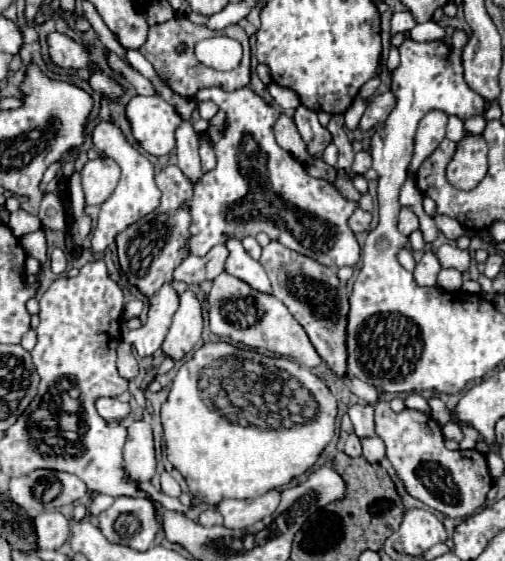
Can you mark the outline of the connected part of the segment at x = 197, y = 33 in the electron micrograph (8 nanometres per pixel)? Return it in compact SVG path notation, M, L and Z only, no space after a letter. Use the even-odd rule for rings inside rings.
M175 16L163 24L155 24L149 28L149 34L147 34L147 40L145 44L139 48L139 52L153 64L153 68L163 76L167 78L167 84L171 84L173 92L177 92L179 96L185 96L185 98L195 98L195 94L201 90L201 88L211 88L211 86L219 86L223 90L237 90L237 88L243 88L249 84L249 38L247 34L243 32L241 26L233 24L233 26L227 26L223 30L209 30L207 26L197 26L193 22L187 20L187 16ZM211 36L229 36L229 38L235 38L241 42L243 46L243 60L239 64L239 68L235 70L229 70L229 72L219 72L219 70L211 70L207 68L205 64L201 64L195 54L193 54L193 48L197 42L205 40L205 38L211 38ZM185 42L187 44L187 50L183 56L177 54L177 46Z

